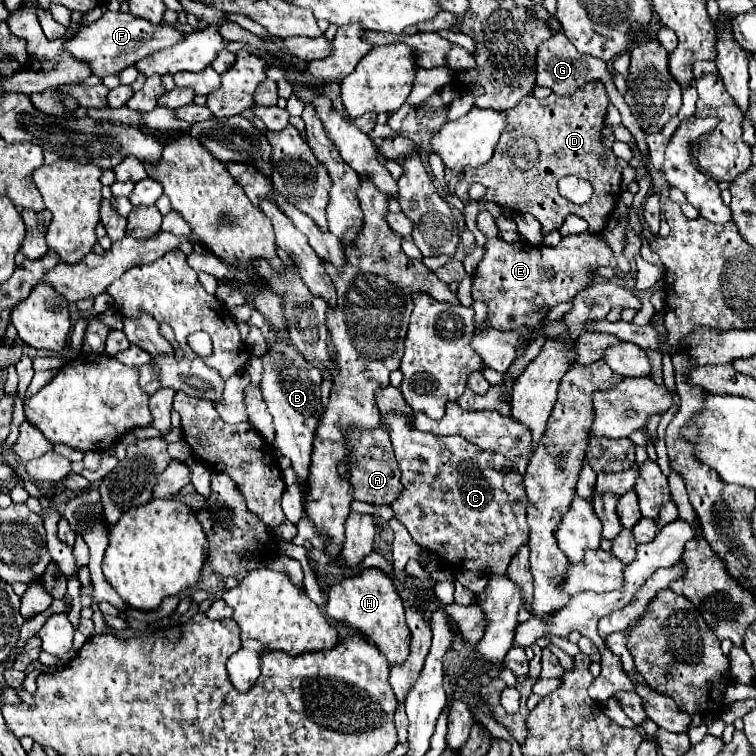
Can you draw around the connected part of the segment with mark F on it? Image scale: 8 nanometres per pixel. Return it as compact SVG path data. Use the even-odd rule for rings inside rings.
M107 11L99 21L79 29L71 39L65 41L63 49L77 61L83 61L93 75L97 77L107 77L107 75L117 75L125 67L135 65L139 59L145 59L147 55L153 55L155 51L163 51L179 41L183 41L185 31L173 25L163 25L163 23L147 23L145 19L135 19L129 13L121 11Z

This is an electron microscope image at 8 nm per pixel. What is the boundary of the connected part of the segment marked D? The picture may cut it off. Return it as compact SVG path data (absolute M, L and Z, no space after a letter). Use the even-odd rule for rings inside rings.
M587 83L569 97L549 95L547 101L527 97L519 107L513 107L505 113L507 119L507 135L523 135L523 139L535 141L539 151L539 159L535 159L535 167L531 171L519 171L519 167L511 167L511 161L503 161L503 155L495 151L491 161L473 171L465 169L463 179L455 185L455 195L463 201L463 205L471 203L469 187L473 183L485 185L485 195L481 201L491 201L499 207L507 207L513 213L531 213L541 223L541 233L547 235L559 229L567 215L577 215L589 223L589 233L599 235L605 229L607 219L615 211L622 186L622 168L617 165L617 157L609 147L601 143L601 129L605 127L605 109L609 105L603 83ZM605 155L605 167L599 159ZM565 175L577 175L587 179L593 185L593 199L585 205L575 205L569 199L561 197L557 191L557 181Z

